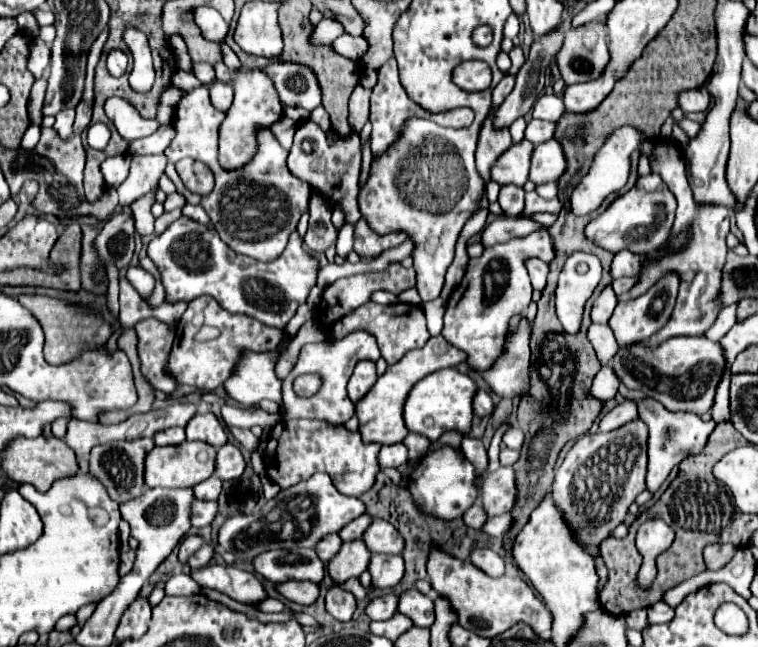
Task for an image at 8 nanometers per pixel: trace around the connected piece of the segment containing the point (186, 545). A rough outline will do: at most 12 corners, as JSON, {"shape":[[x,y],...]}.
{"shape":[[188,535],[180,545],[180,563],[186,565],[188,557],[202,547],[198,535]]}

